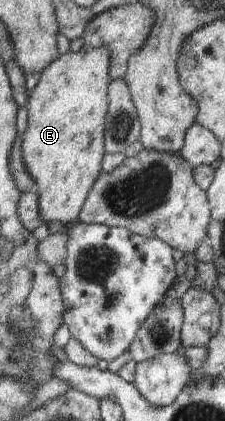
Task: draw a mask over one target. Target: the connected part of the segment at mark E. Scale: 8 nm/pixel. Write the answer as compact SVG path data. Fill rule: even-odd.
M98 47L89 51L69 51L50 63L40 75L38 84L28 99L28 128L23 134L22 155L28 175L34 179L38 193L40 217L46 223L68 223L78 220L88 195L102 173L102 161L105 156L104 121L108 111L108 89L112 83L110 77L110 59L112 53L108 47Z

